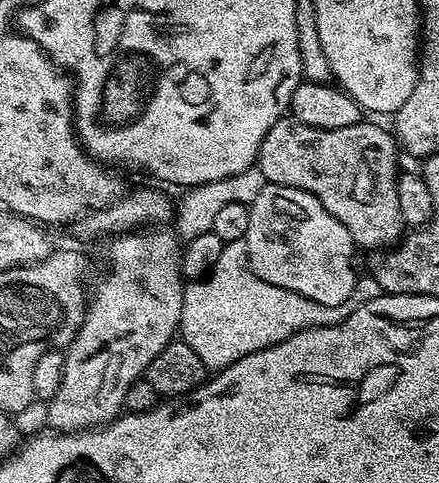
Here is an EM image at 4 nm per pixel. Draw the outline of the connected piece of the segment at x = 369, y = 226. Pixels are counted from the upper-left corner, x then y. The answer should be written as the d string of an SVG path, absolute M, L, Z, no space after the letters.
M281 118L278 122L274 122L274 126L270 126L270 130L266 130L266 138L262 138L262 146L258 150L258 158L255 167L262 170L265 181L278 186L290 186L298 190L306 190L310 194L314 194L314 198L318 198L318 202L322 202L322 206L326 206L326 210L330 214L334 214L334 218L338 218L338 222L342 222L342 226L346 226L346 230L350 232L350 238L356 244L357 249L364 248L380 248L376 250L387 250L397 243L405 235L406 226L402 222L402 213L398 210L398 186L396 178L398 175L398 144L394 139L393 133L388 132L380 124L367 124L361 122L354 126L342 126L342 130L318 130L314 126L306 126L302 122L291 118Z

